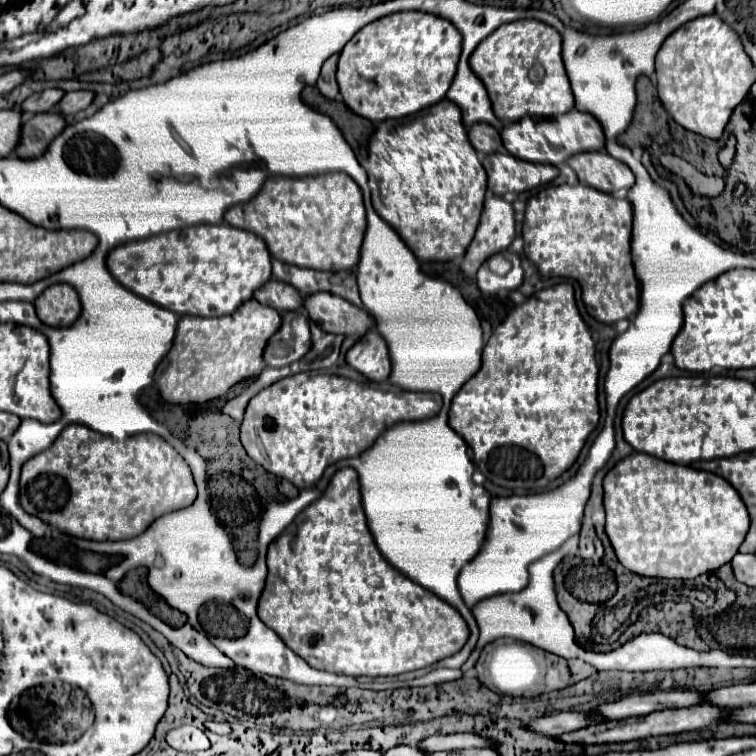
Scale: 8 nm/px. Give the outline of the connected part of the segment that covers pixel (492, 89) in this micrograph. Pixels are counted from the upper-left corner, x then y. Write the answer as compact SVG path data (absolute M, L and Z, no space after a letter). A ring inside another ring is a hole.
M533 18L501 24L471 54L469 66L481 78L493 102L495 114L505 120L523 116L557 116L575 108L575 96L561 58L561 34Z

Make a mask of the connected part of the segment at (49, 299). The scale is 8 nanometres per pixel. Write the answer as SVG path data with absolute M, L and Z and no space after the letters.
M71 284L49 286L33 304L39 320L57 328L71 326L81 314L79 294Z

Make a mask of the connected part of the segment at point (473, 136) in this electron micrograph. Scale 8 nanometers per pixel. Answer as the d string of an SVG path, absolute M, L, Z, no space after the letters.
M483 122L475 124L469 128L467 136L471 144L477 148L477 152L483 152L483 154L493 154L503 146L501 134L491 124L483 124Z

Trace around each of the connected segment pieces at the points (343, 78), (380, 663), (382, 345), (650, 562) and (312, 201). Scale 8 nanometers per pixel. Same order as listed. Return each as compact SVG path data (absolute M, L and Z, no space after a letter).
M403 10L367 24L339 56L337 82L343 102L371 122L407 116L437 104L453 82L461 42L459 30L449 20L419 10Z
M353 468L339 470L325 494L281 532L269 546L267 566L269 576L259 600L259 618L317 670L347 676L397 676L457 654L469 638L467 622L457 608L411 582L383 558L367 526L359 474Z
M377 330L367 332L349 352L347 362L369 380L383 382L391 374L389 348Z
M633 452L617 462L603 480L605 490L605 532L615 548L619 562L641 576L657 578L697 578L705 572L715 572L723 564L731 562L743 544L751 518L747 506L739 498L739 492L721 476L697 470L691 466L679 466L649 454Z
M343 172L315 178L273 176L253 200L229 208L225 222L261 236L273 258L313 270L355 268L367 226L361 188Z

